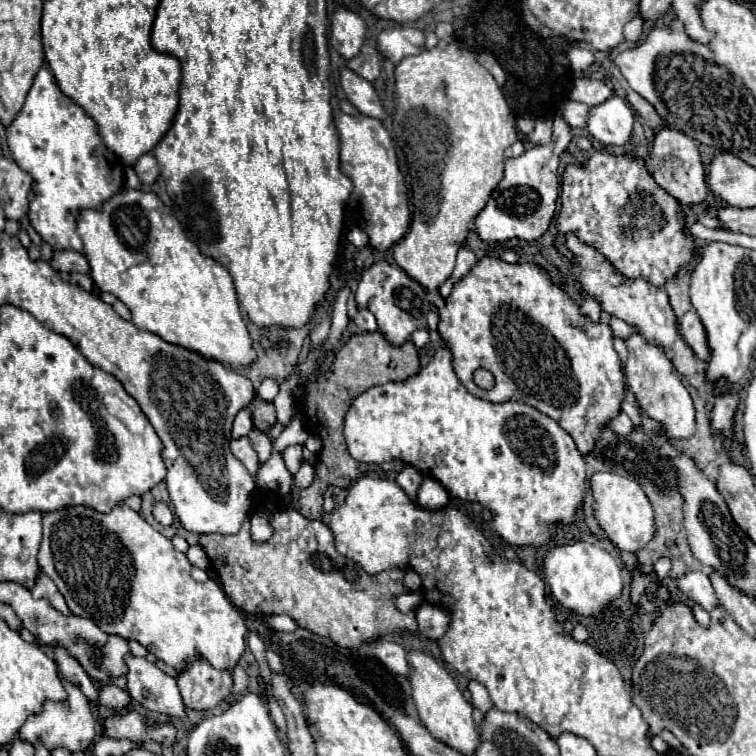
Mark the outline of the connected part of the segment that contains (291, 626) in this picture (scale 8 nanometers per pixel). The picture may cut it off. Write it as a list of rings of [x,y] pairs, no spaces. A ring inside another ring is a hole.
[[[273,615],[273,621],[269,621],[269,625],[273,627],[273,629],[277,629],[277,631],[295,631],[299,625],[291,619],[291,617],[287,617],[287,615]]]

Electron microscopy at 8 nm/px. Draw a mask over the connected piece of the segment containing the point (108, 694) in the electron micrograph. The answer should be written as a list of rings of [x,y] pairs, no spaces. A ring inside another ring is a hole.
[[[105,683],[105,685],[101,685],[101,691],[99,691],[99,705],[111,707],[113,711],[127,709],[129,707],[129,693],[125,693],[123,689],[119,689],[113,683]]]

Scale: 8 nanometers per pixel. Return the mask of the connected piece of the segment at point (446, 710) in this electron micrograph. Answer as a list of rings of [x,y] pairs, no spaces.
[[[407,651],[409,661],[409,681],[413,689],[413,701],[419,711],[421,723],[431,731],[431,735],[445,745],[461,751],[463,755],[473,755],[479,745],[479,731],[471,717],[471,705],[465,701],[457,683],[451,675],[429,655],[421,651]]]

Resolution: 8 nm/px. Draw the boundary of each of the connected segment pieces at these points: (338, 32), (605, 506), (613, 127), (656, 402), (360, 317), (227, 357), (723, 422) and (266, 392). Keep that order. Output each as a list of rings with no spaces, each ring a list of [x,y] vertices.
[[[339,7],[331,21],[331,47],[337,49],[345,59],[351,59],[359,53],[365,41],[365,21],[353,11]]]
[[[595,473],[589,485],[593,491],[593,515],[609,541],[627,553],[643,549],[655,533],[655,523],[651,503],[639,483],[617,473]]]
[[[611,97],[595,105],[589,113],[587,129],[603,145],[627,145],[633,135],[635,115],[621,97]]]
[[[633,333],[631,337],[625,339],[625,345],[629,349],[629,359],[627,359],[627,385],[637,401],[637,405],[645,411],[647,417],[659,421],[665,425],[667,435],[671,439],[683,439],[691,437],[695,433],[695,409],[693,401],[689,397],[689,391],[681,383],[679,375],[675,373],[669,357],[665,351],[657,345],[647,343],[639,333]]]
[[[357,309],[353,321],[361,331],[377,331],[377,321],[369,309]]]
[[[121,187],[111,199],[103,201],[101,209],[83,209],[77,217],[77,235],[83,239],[83,253],[91,267],[91,279],[101,291],[115,295],[123,301],[131,315],[133,325],[143,331],[157,333],[167,343],[183,345],[197,351],[207,359],[229,365],[247,365],[255,361],[255,349],[243,323],[235,287],[227,269],[199,251],[187,237],[175,213],[153,191]]]
[[[717,395],[713,403],[713,417],[711,425],[715,431],[731,437],[733,435],[733,413],[737,407],[735,395]]]
[[[267,377],[267,379],[261,381],[261,385],[257,389],[257,395],[261,399],[265,399],[265,401],[273,401],[275,395],[277,395],[277,391],[279,391],[279,383],[273,377]]]

